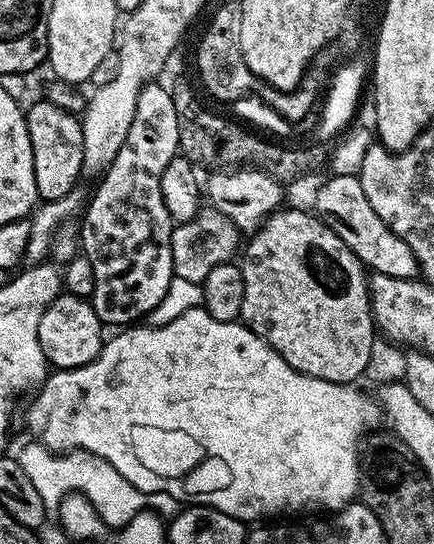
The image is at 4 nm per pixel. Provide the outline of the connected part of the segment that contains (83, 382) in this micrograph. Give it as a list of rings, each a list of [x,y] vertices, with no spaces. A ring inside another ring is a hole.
[[[202,306],[189,309],[177,317],[176,320],[165,324],[163,327],[153,327],[150,325],[131,325],[126,329],[119,329],[114,332],[115,336],[108,338],[103,344],[103,348],[99,351],[99,355],[93,361],[89,361],[89,365],[81,365],[73,368],[72,371],[64,371],[55,369],[48,374],[43,380],[41,386],[34,392],[35,400],[27,407],[27,427],[32,431],[34,438],[50,451],[62,453],[65,451],[88,451],[94,455],[99,455],[105,461],[109,461],[109,465],[113,465],[113,469],[117,469],[117,473],[121,473],[121,477],[125,477],[125,481],[129,481],[137,489],[141,489],[148,497],[155,497],[158,491],[164,491],[167,495],[172,495],[175,499],[180,499],[183,505],[198,505],[201,507],[212,507],[221,513],[225,513],[234,519],[242,519],[244,521],[271,521],[276,517],[295,517],[298,511],[315,511],[311,513],[334,513],[342,511],[348,503],[352,502],[359,494],[359,461],[361,458],[361,444],[364,442],[368,433],[374,432],[378,423],[381,423],[381,408],[374,398],[371,399],[363,391],[358,391],[358,386],[349,383],[334,383],[333,381],[325,381],[317,377],[309,377],[305,373],[301,373],[297,369],[293,369],[293,365],[289,365],[285,361],[285,357],[281,357],[281,353],[277,353],[267,344],[264,339],[257,337],[257,333],[253,333],[244,327],[242,322],[222,323],[213,317],[209,317],[209,313],[204,311]]]

